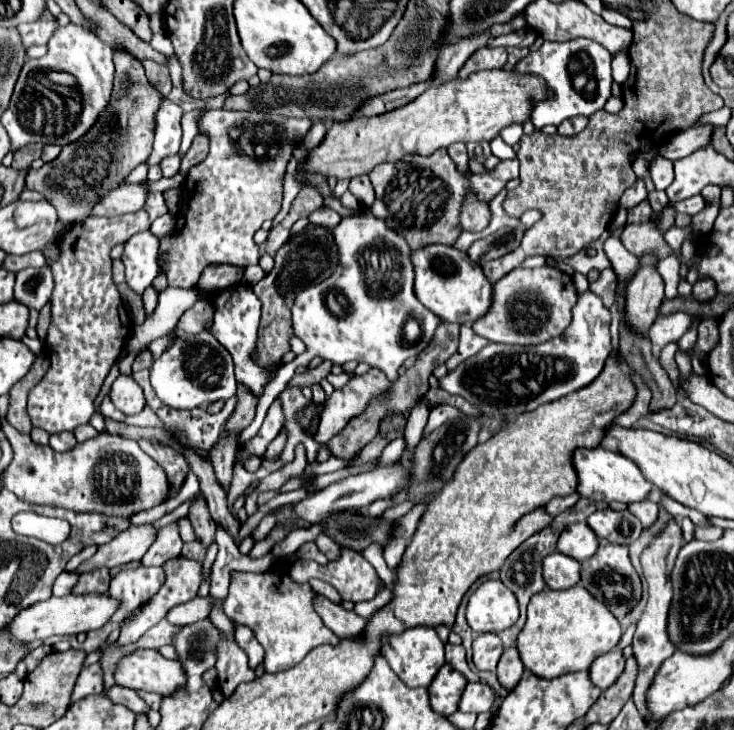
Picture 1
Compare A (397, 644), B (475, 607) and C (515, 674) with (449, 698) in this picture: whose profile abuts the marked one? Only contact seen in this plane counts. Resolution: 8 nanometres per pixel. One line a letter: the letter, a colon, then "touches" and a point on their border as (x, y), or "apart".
A: touches (435, 676)
B: apart
C: apart

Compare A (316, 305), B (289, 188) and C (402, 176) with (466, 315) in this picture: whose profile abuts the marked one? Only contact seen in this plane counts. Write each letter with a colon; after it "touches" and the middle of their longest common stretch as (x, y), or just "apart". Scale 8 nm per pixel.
A: touches (415, 292)
B: apart
C: touches (433, 243)

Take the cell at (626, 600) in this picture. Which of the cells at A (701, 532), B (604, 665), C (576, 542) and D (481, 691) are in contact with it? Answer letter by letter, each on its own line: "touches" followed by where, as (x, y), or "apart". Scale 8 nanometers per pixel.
A: apart
B: apart
C: touches (593, 554)
D: apart

